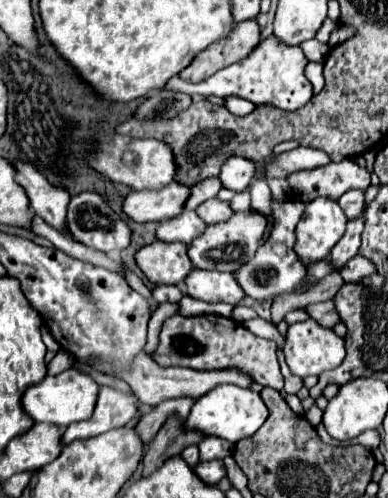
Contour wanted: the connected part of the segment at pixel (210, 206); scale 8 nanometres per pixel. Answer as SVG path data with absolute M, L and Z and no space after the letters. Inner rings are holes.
M211 198L207 202L203 202L197 210L199 218L205 222L205 224L217 224L217 222L223 222L225 218L229 218L233 214L233 210L229 208L227 202L221 202L217 198Z

